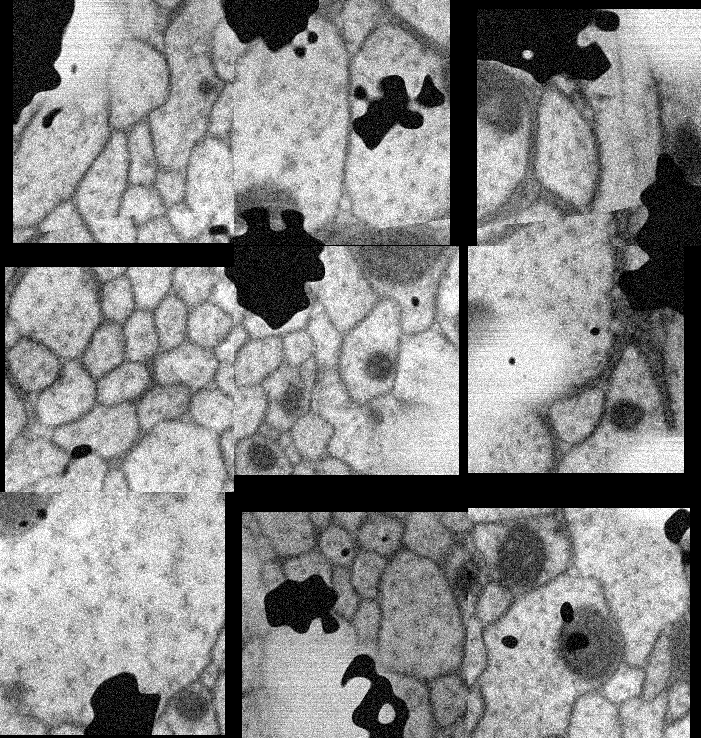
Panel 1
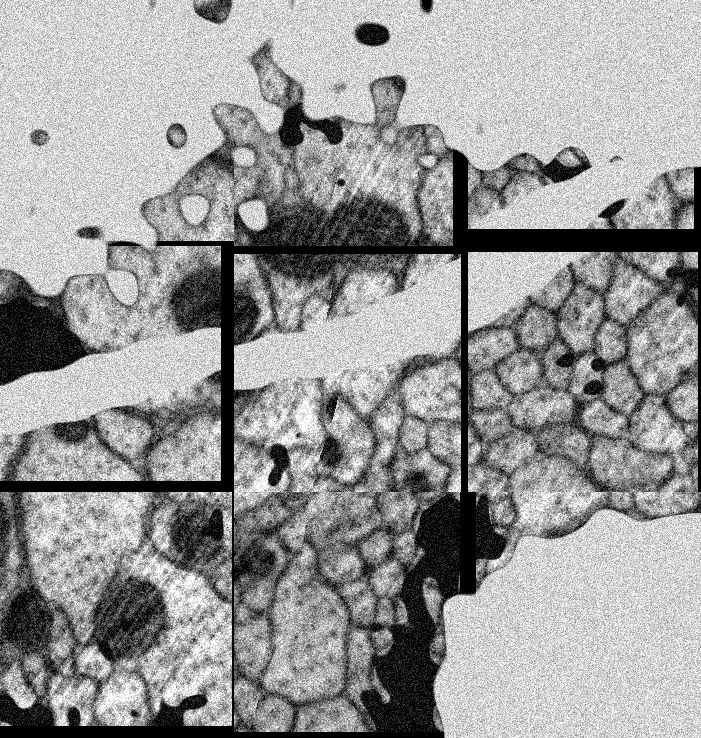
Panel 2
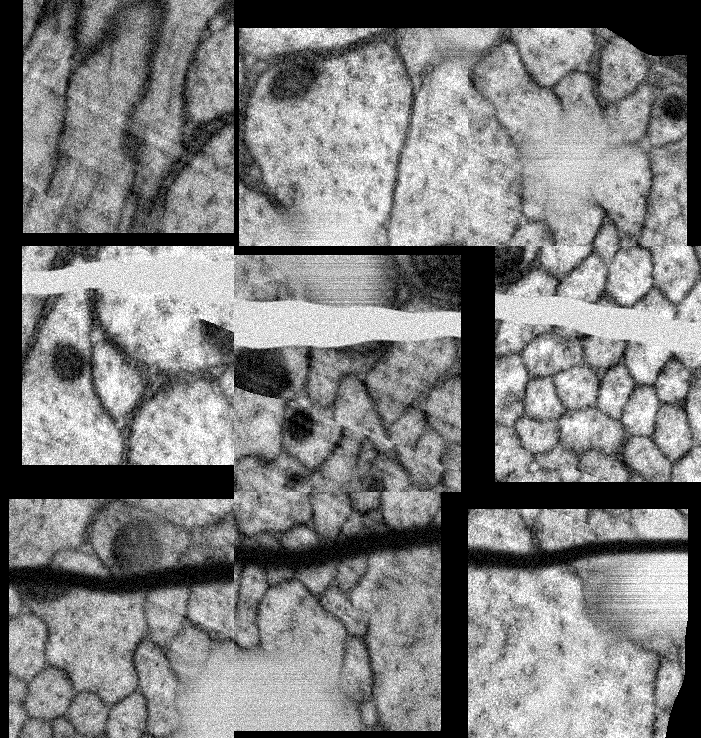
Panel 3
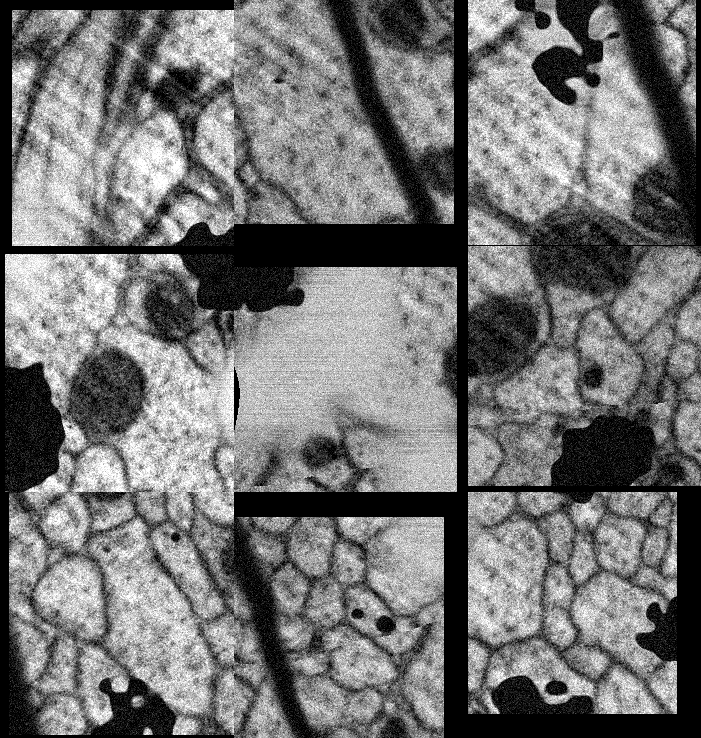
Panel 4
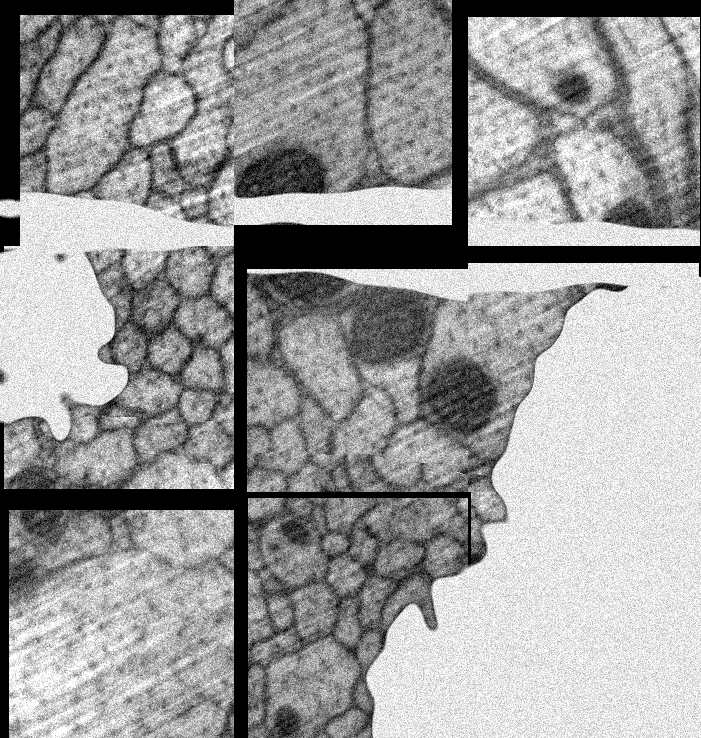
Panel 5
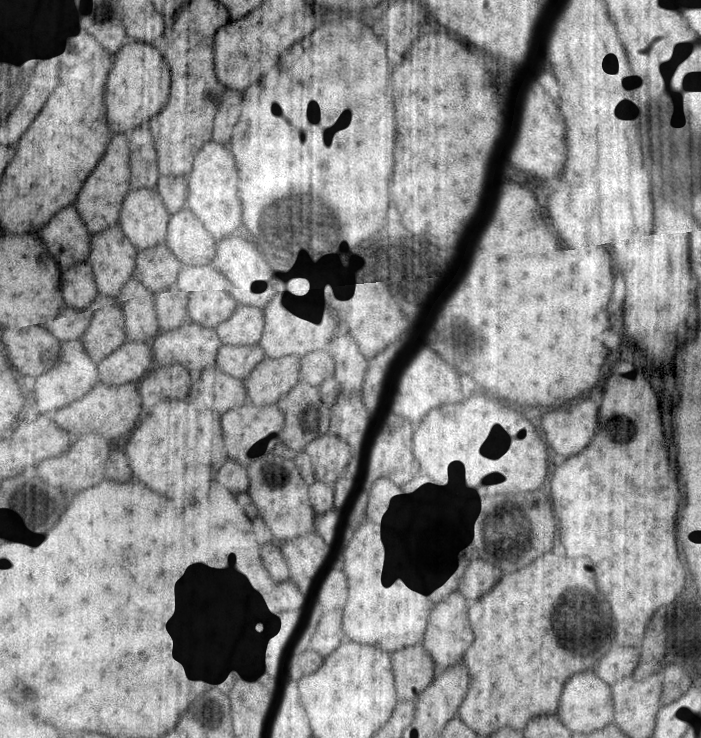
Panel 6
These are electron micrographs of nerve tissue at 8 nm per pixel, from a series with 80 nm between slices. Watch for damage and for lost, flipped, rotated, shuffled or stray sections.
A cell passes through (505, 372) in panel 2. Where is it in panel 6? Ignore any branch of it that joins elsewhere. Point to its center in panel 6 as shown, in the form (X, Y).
(209, 305)

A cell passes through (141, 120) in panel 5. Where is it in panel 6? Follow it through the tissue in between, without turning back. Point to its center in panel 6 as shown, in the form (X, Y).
(137, 88)

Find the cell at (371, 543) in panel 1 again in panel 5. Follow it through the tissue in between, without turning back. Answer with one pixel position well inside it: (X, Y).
(396, 562)

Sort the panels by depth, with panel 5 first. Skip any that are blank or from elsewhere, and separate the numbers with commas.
5, 4, 2, 3, 1, 6

